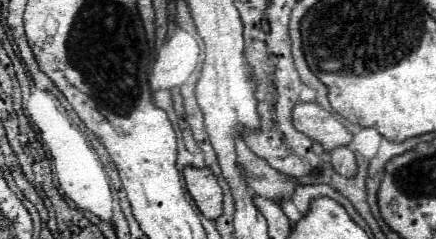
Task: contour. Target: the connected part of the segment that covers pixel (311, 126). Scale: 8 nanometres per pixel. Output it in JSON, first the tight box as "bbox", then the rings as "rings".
{"bbox":[292,103,352,151],"rings":[[[298,103],[292,111],[294,127],[308,135],[312,141],[320,143],[324,151],[344,147],[352,141],[352,133],[318,103]]]}

